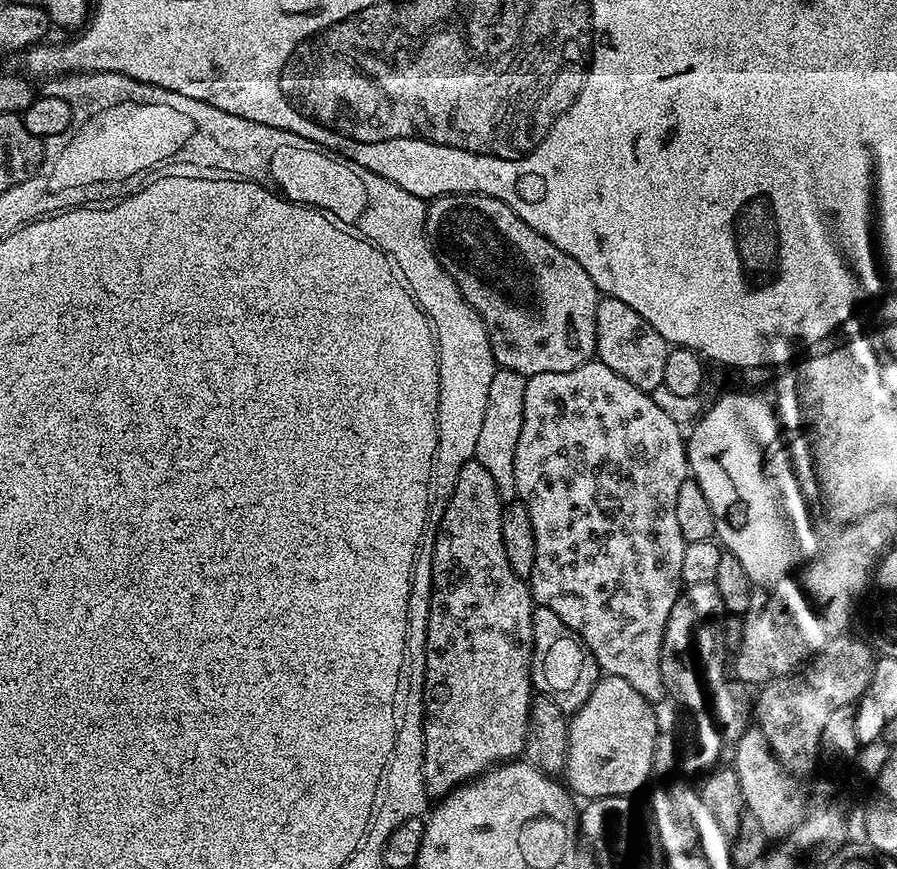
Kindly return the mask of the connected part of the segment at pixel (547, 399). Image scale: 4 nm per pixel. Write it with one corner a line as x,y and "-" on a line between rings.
595,358
588,363
578,366
574,370
566,370
565,372
547,372
546,374
538,374
537,376
527,377
525,386
525,404
522,410
522,418
520,424
520,433
517,438
517,449
514,450
513,478
516,487
516,496
526,506
526,510
530,510
530,522
534,526
534,570
530,577
530,587
532,589
533,601
541,608
549,608
554,610
554,614
558,614
558,618
562,618
562,622
566,622
566,626
574,635
579,638
581,644
584,645
587,655
596,659
596,664
601,669
601,673
609,676
617,676
618,678
626,678
626,682
630,682
630,686
634,686
634,690
638,690
638,694
642,694
642,698
646,698
649,702
657,702
656,700
665,699
666,693
663,684
660,683
660,647
662,646
662,638
666,630
666,622
670,618
670,610
674,606
676,597
682,591
682,581
680,571
682,570
682,550
686,541
682,538
682,530
678,530
678,514
676,513
676,502
678,500
678,490
682,488
682,482
689,479
688,471
688,454
686,451
686,436
676,425
676,420
659,404
658,401
652,400
649,393
638,390
638,386
634,386
630,382
626,382
626,378
622,378
622,374
614,374
614,370
610,370
610,366
606,366
601,360

